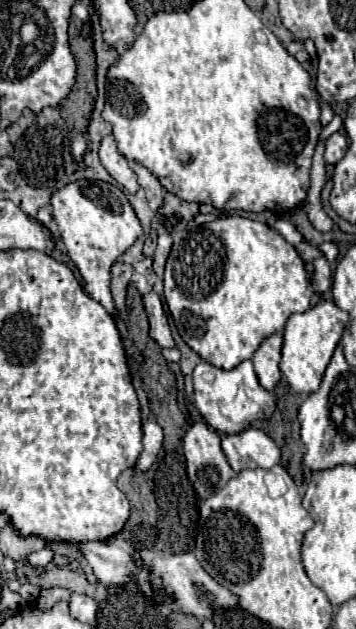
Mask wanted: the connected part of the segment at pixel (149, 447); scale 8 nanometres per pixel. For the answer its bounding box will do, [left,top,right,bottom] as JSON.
[137,418,163,470]

